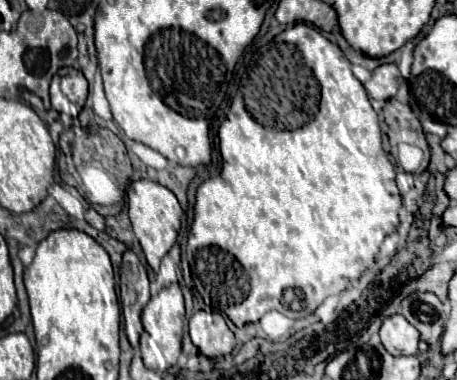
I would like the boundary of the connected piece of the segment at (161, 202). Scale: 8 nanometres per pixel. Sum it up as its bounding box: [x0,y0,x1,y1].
[128,180,182,272]

